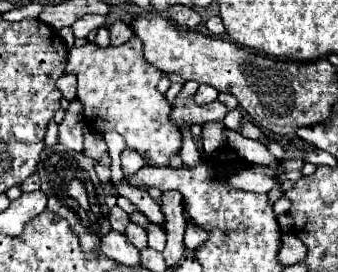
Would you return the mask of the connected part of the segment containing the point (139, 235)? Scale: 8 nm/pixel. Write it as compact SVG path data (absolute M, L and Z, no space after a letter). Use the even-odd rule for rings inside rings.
M129 222L129 226L125 228L125 236L133 242L135 248L139 248L139 250L147 248L147 232L145 232L141 226Z

